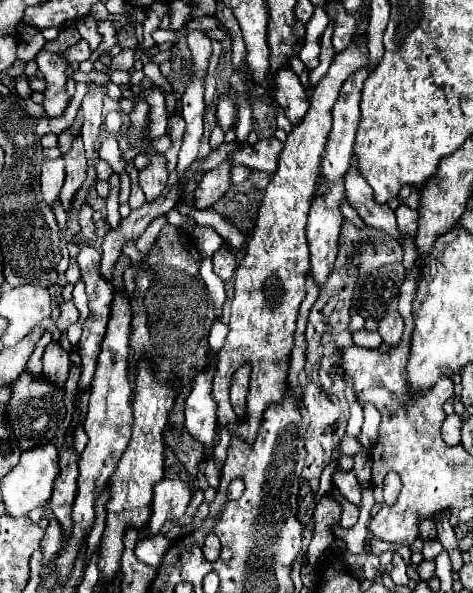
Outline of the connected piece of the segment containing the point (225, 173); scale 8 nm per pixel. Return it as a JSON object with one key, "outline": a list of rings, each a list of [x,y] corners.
{"outline":[[[225,160],[223,164],[205,172],[205,178],[195,190],[195,208],[211,208],[231,188],[231,168],[233,162]]]}

